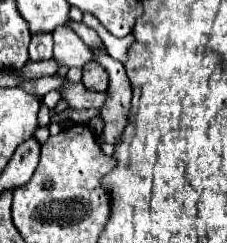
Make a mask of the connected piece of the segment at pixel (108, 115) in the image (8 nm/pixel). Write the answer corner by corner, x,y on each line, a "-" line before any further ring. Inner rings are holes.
92,50
94,60
100,62
108,74
110,74
110,86
106,92
110,92
110,100
106,100
106,108
102,108
102,120
104,120
104,132
102,138
108,144
118,144
122,138
122,132
128,124
128,114
130,114
130,82
124,72
124,66
110,58
106,50

